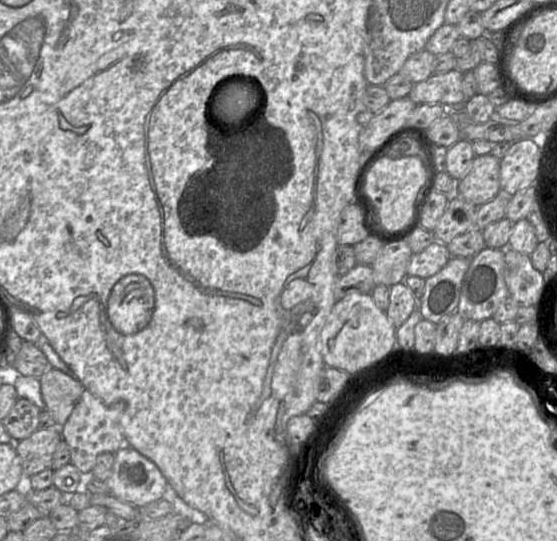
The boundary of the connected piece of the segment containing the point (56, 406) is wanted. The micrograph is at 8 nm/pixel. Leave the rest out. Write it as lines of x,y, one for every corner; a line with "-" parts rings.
49,368
39,380
46,410
54,418
56,427
60,428
68,420
84,387
75,376
55,368

